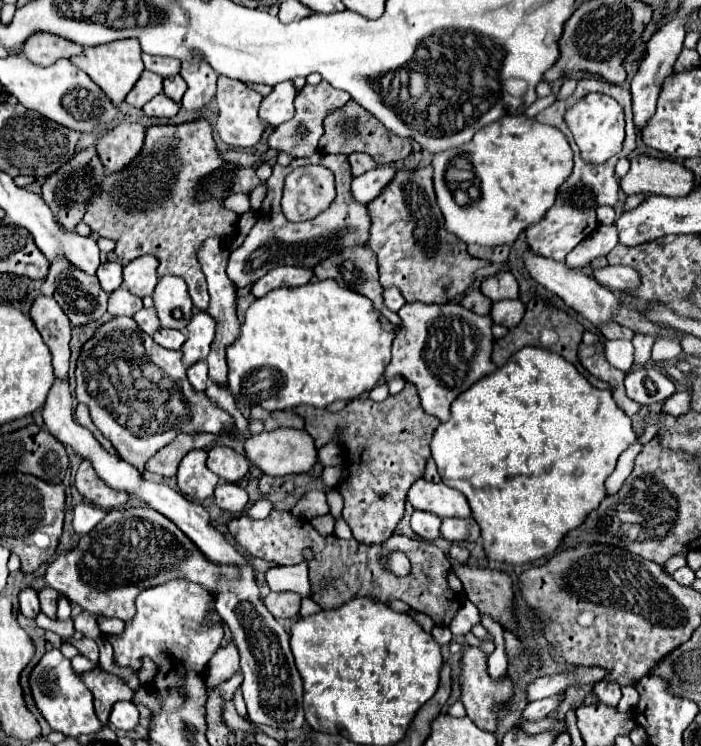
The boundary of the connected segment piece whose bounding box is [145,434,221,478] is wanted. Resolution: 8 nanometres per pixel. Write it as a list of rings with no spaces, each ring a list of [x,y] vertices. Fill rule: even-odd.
[[[179,434],[173,442],[169,442],[155,456],[151,456],[145,468],[149,472],[171,478],[177,474],[177,466],[189,450],[197,450],[199,446],[209,446],[217,438],[221,438],[221,434]],[[187,446],[195,446],[195,448],[187,448]]]

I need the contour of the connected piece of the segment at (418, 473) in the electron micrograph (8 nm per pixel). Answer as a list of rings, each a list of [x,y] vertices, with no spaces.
[[[409,382],[399,394],[383,402],[353,398],[339,412],[311,406],[297,406],[293,412],[305,420],[305,430],[313,436],[317,450],[333,440],[347,448],[345,466],[349,476],[337,490],[345,498],[343,520],[349,524],[355,540],[367,545],[387,540],[405,514],[407,490],[423,476],[425,464],[431,458],[429,442],[441,424],[439,418],[431,418],[421,410],[417,390]]]

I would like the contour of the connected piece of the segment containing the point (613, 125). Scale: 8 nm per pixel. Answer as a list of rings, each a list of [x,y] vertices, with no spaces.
[[[587,94],[565,114],[565,122],[575,136],[575,142],[581,150],[581,158],[591,164],[601,164],[611,156],[619,154],[625,140],[625,118],[619,102],[611,100],[605,94]]]

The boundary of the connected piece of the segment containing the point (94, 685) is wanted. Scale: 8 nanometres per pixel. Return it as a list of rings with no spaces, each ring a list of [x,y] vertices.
[[[95,668],[91,672],[83,672],[79,676],[95,698],[95,714],[101,720],[101,724],[109,722],[109,712],[115,702],[133,698],[133,690],[127,684],[123,684],[113,674],[103,672],[101,668]]]

